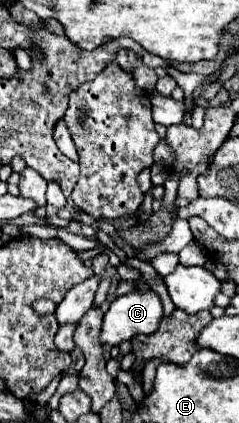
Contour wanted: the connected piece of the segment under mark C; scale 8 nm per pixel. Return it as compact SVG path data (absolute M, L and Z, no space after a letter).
M133 290L115 298L103 318L101 342L117 346L131 340L135 334L153 334L163 318L159 296L151 292Z

